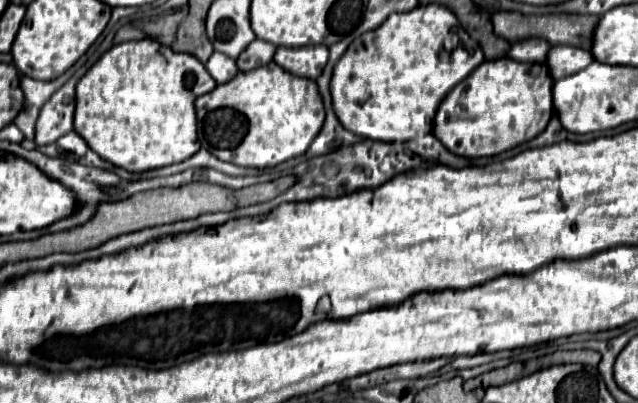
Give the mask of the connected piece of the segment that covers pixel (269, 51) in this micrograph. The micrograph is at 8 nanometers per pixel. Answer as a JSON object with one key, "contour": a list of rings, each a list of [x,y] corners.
{"contour":[[[255,39],[253,43],[249,43],[249,47],[237,59],[239,71],[249,71],[249,69],[257,69],[261,65],[267,65],[269,61],[273,61],[275,49],[277,49],[275,45],[269,45],[267,41],[261,41],[261,39]]]}

